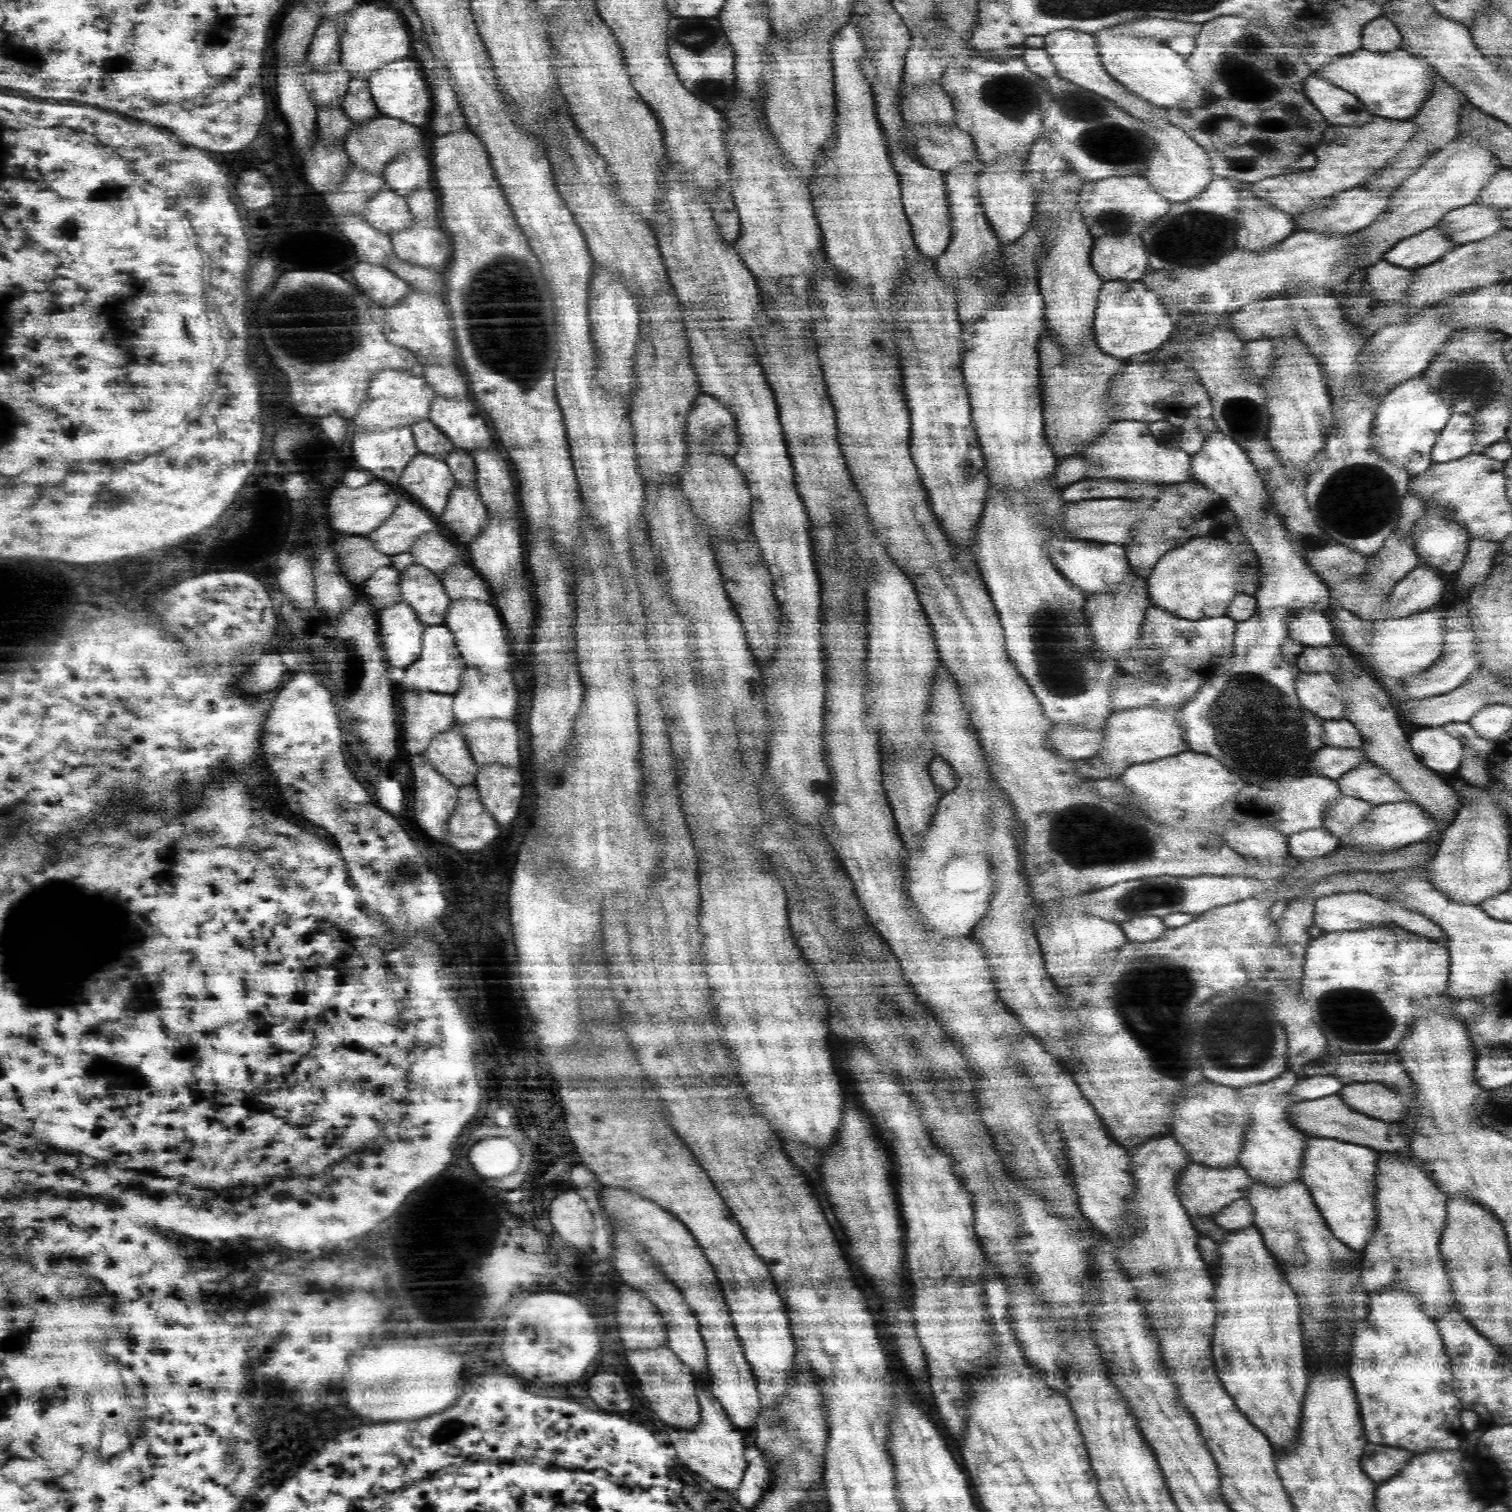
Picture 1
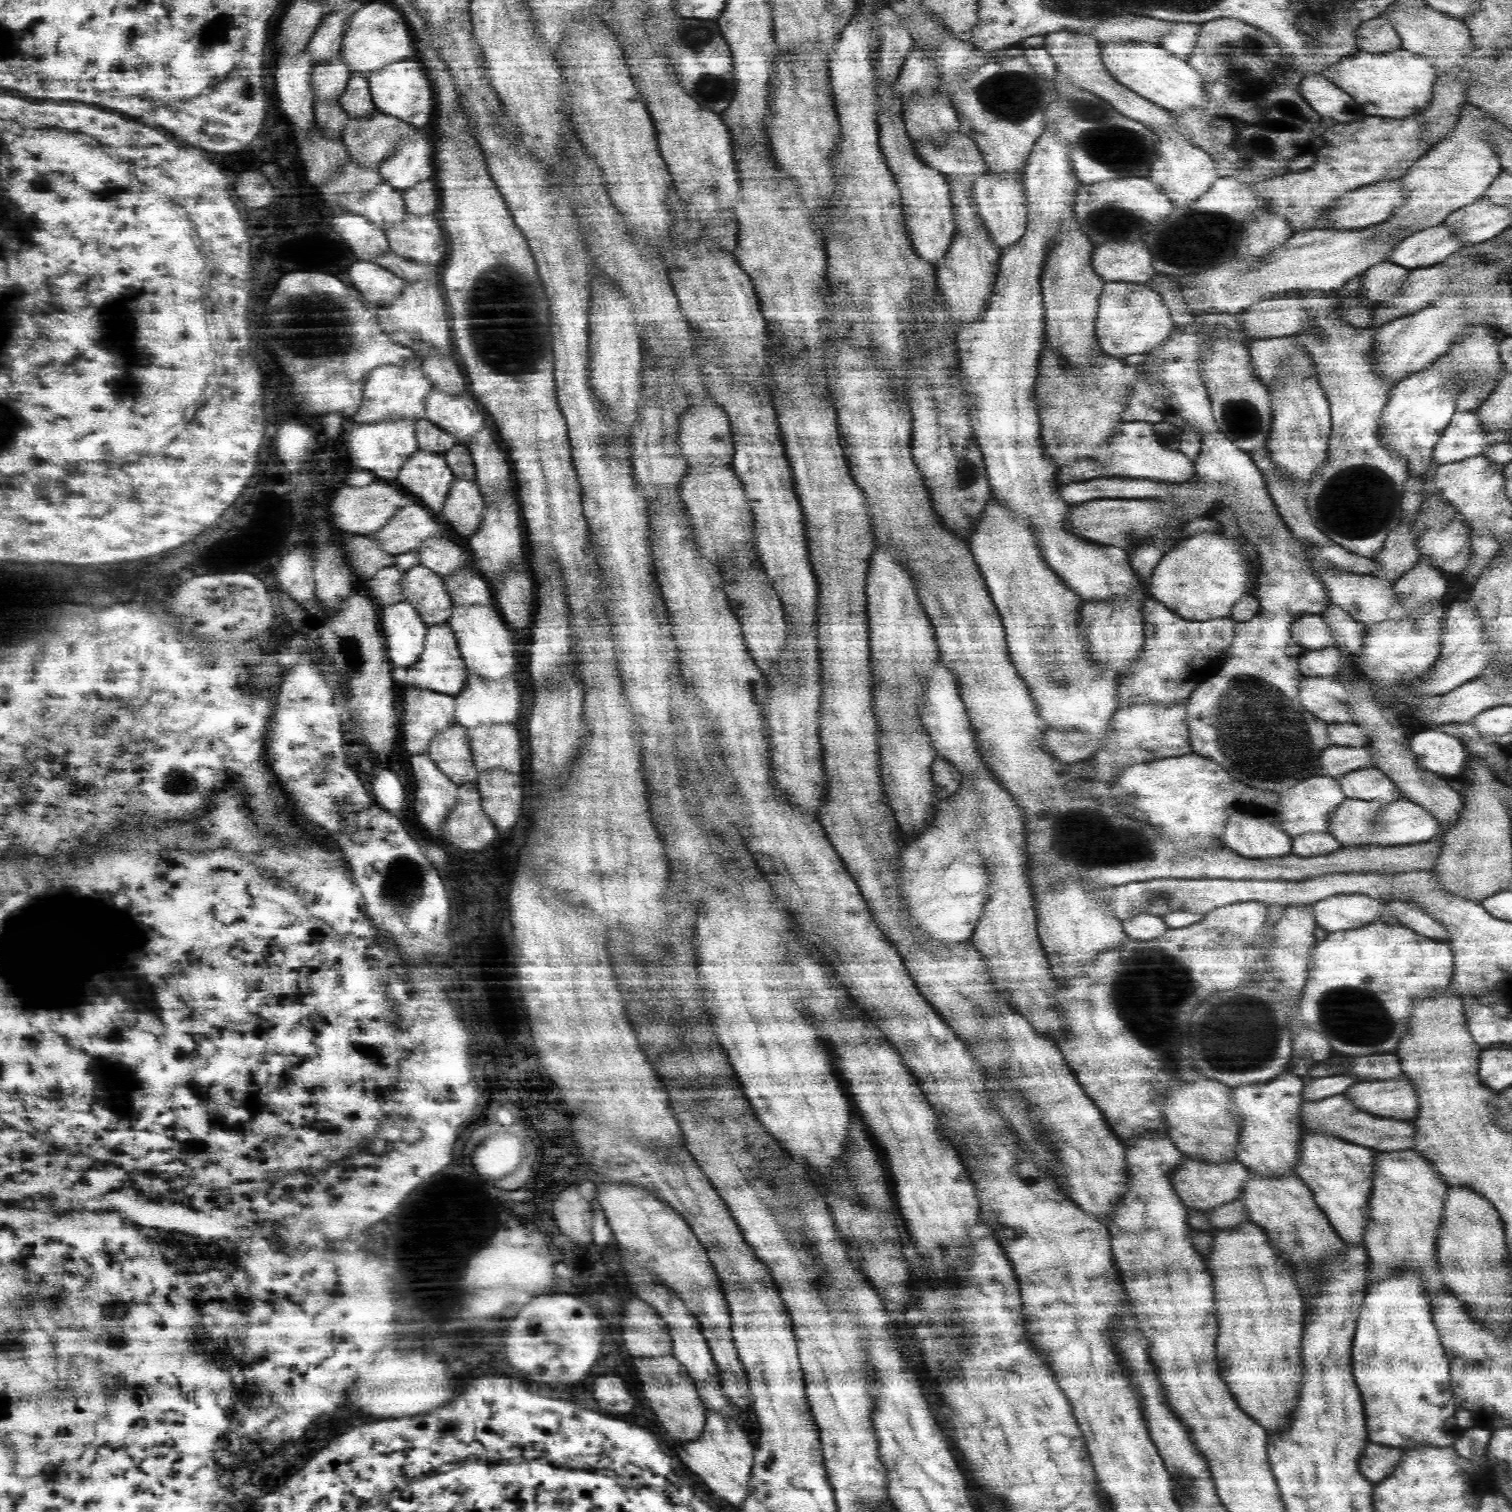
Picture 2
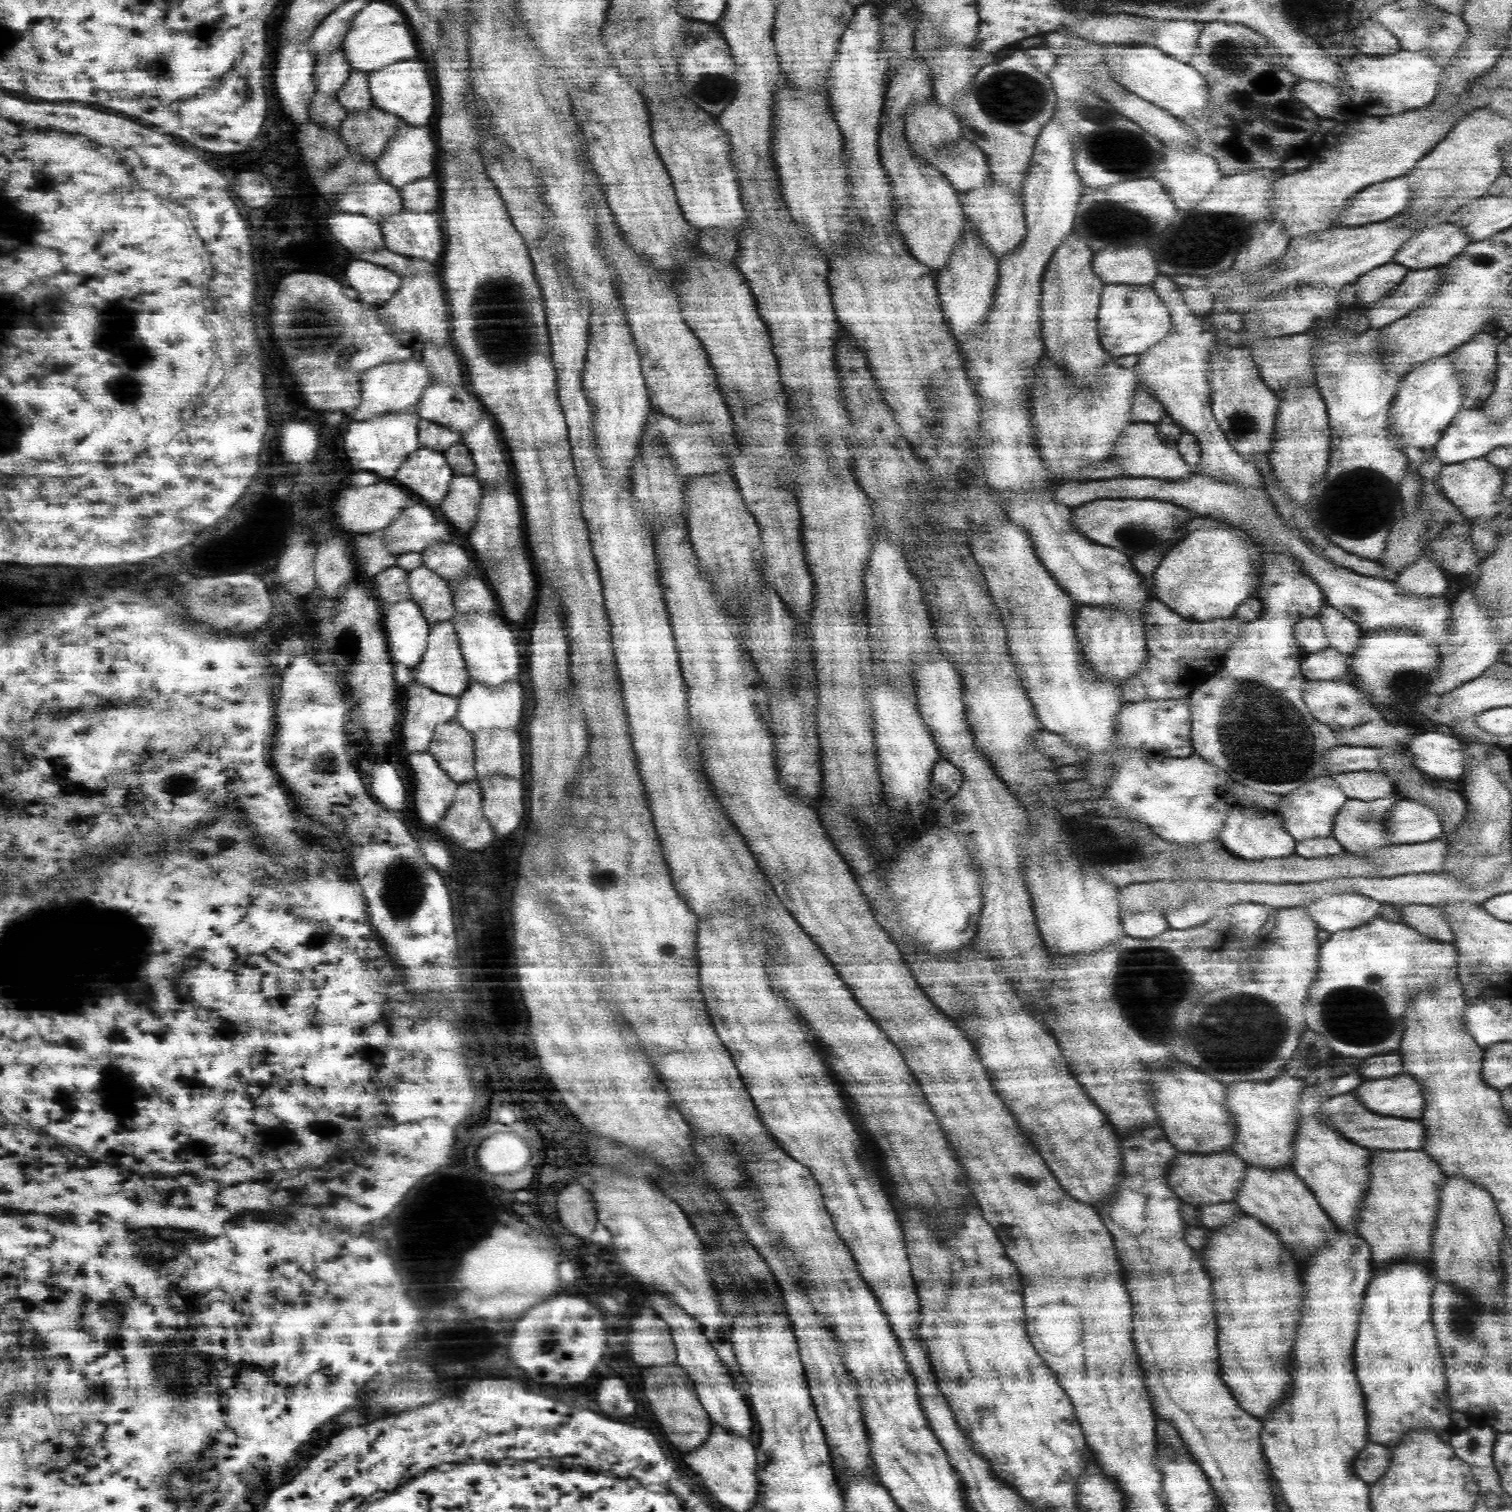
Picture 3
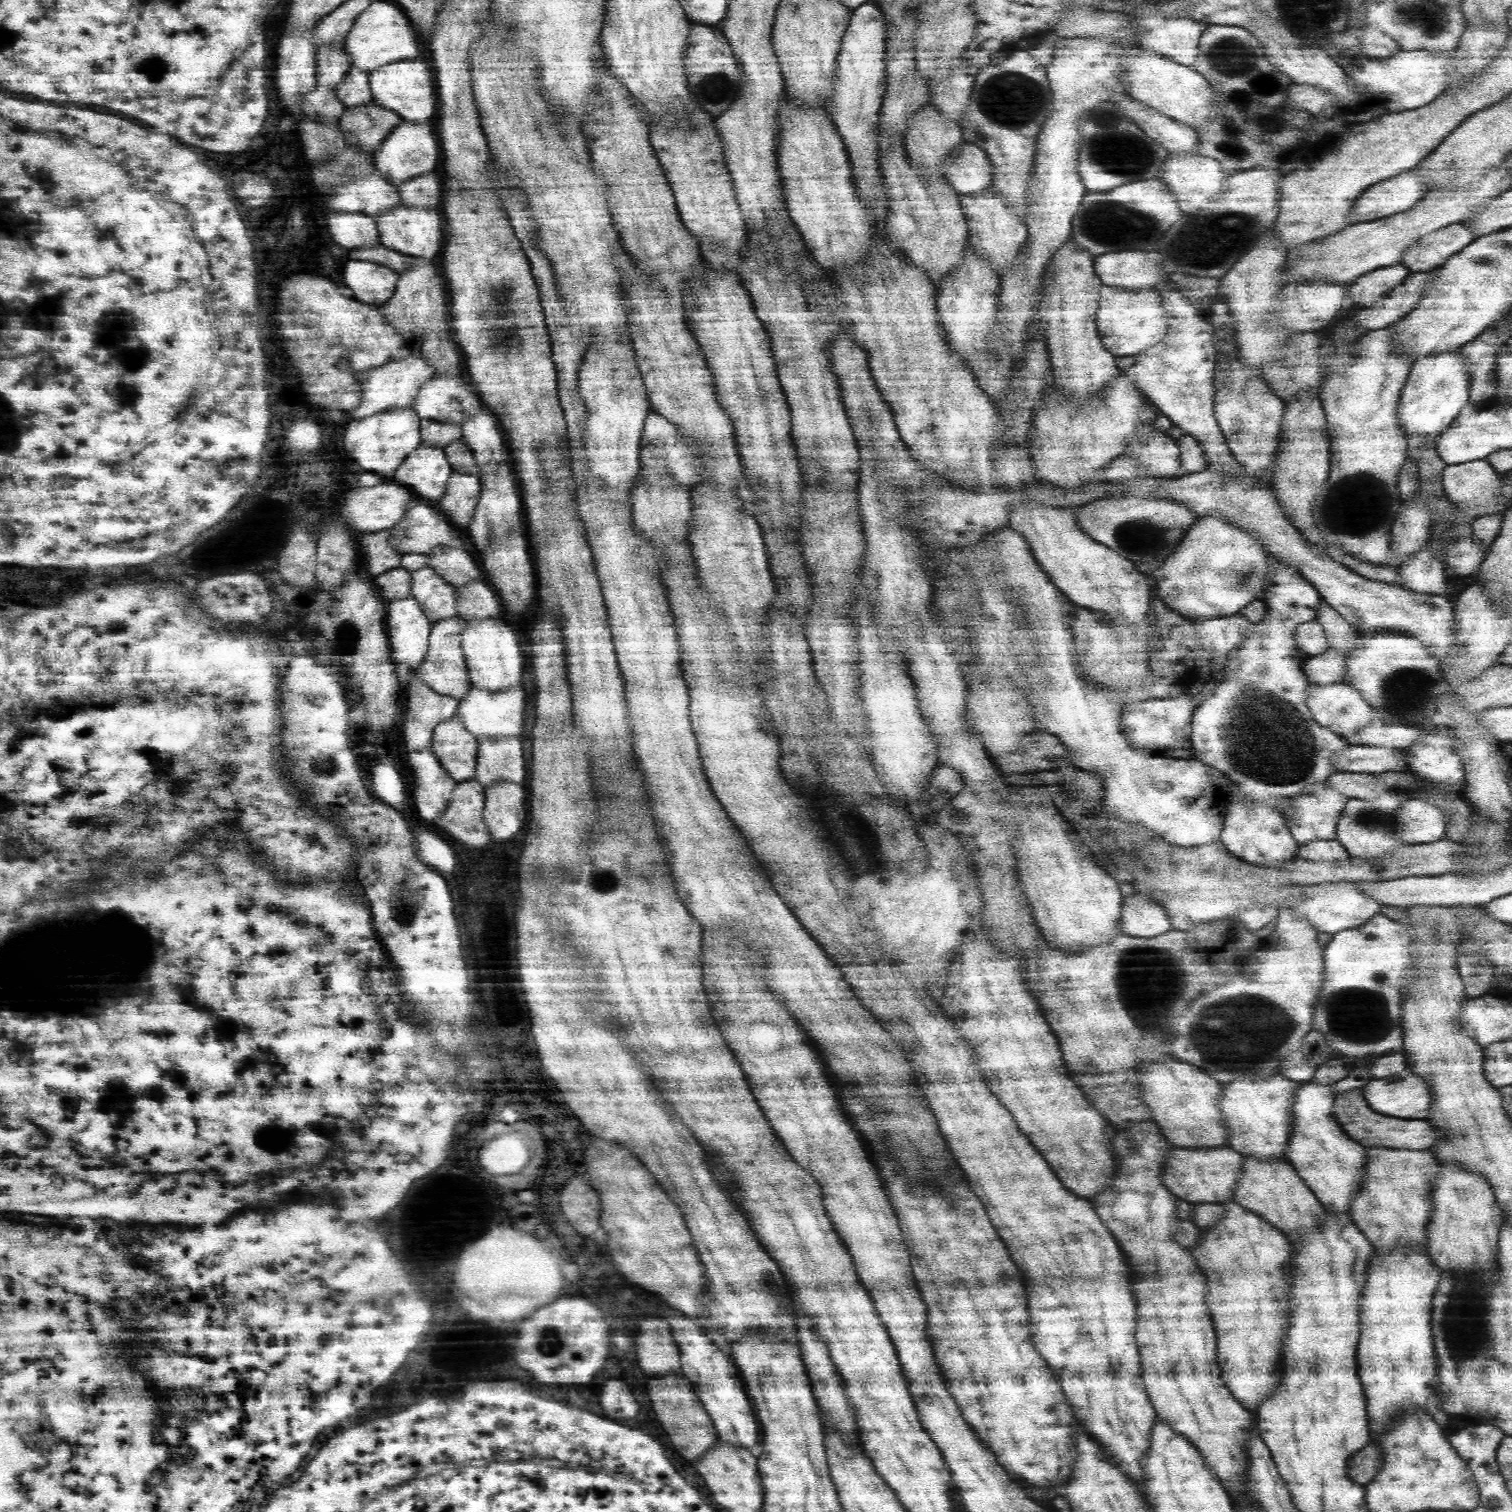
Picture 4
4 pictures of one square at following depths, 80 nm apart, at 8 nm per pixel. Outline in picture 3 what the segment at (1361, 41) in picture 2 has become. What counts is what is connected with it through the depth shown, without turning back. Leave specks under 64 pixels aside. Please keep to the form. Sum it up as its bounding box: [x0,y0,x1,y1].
[1355,19,1401,55]

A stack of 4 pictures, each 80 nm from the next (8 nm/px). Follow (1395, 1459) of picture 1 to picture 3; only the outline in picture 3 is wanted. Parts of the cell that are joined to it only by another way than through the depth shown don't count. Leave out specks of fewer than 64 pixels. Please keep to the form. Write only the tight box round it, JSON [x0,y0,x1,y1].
[1353,1442,1393,1484]

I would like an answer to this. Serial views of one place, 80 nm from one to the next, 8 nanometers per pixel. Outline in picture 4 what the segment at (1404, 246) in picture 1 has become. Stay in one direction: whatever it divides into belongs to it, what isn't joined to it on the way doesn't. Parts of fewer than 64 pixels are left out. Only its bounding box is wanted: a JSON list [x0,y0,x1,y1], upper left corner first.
[1401,224,1478,272]

